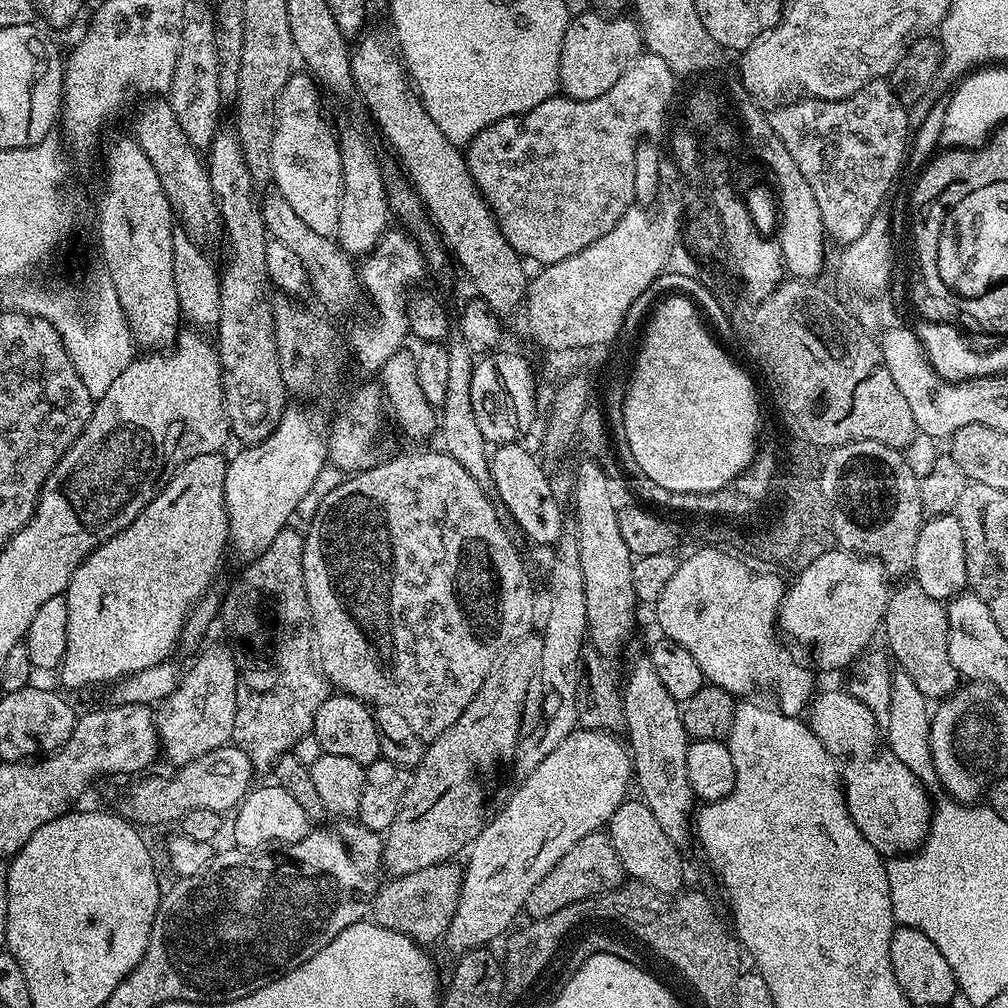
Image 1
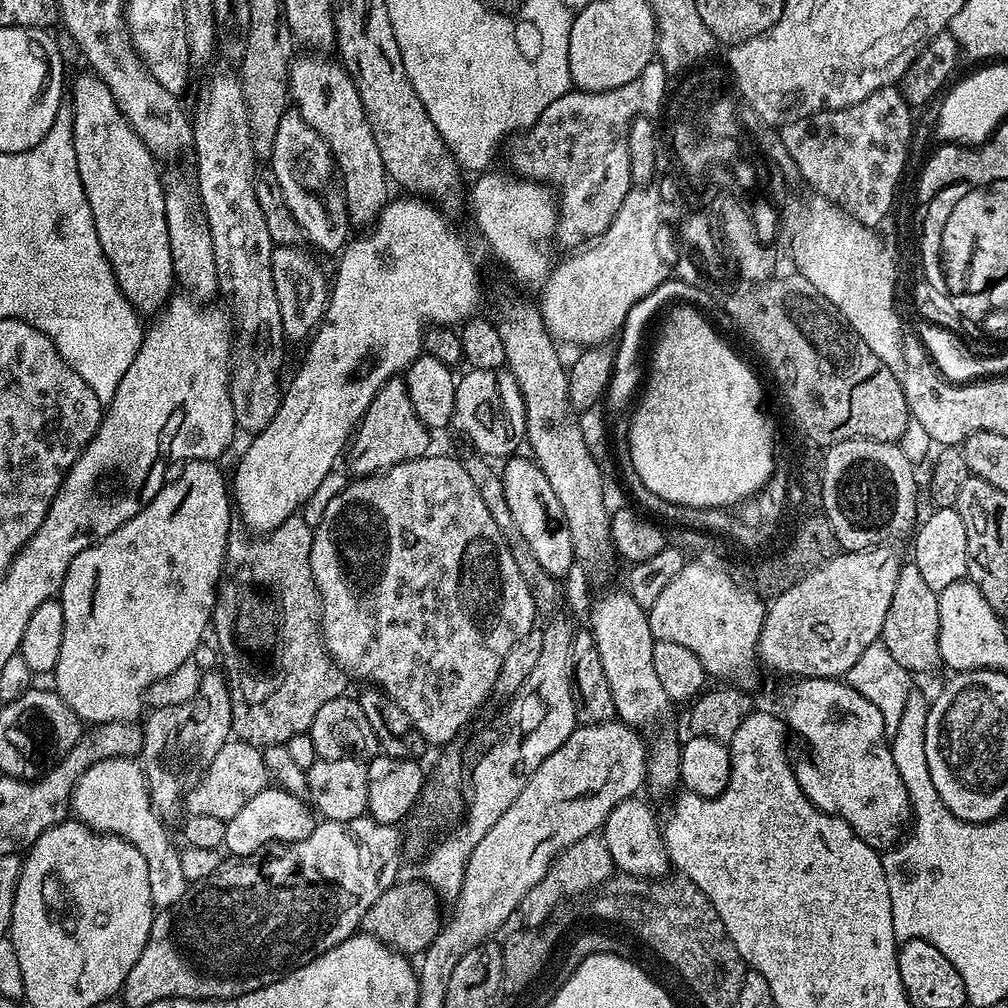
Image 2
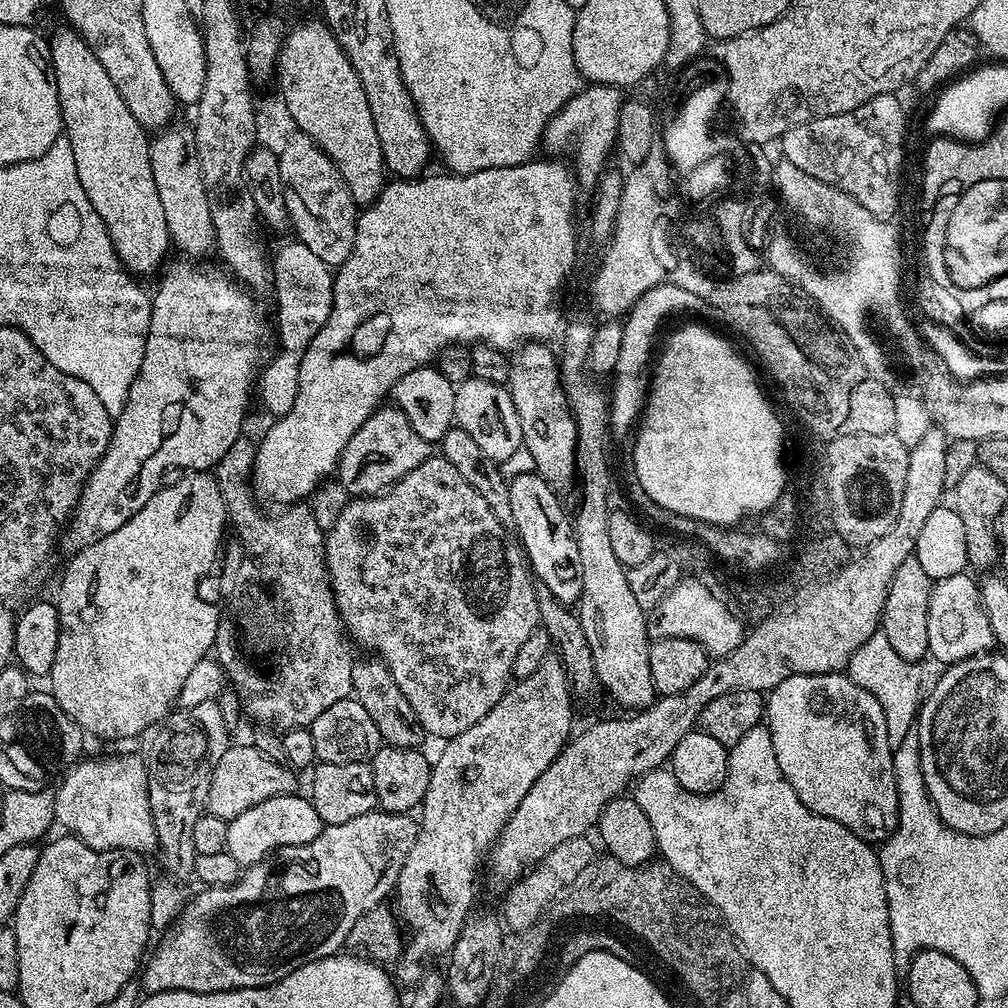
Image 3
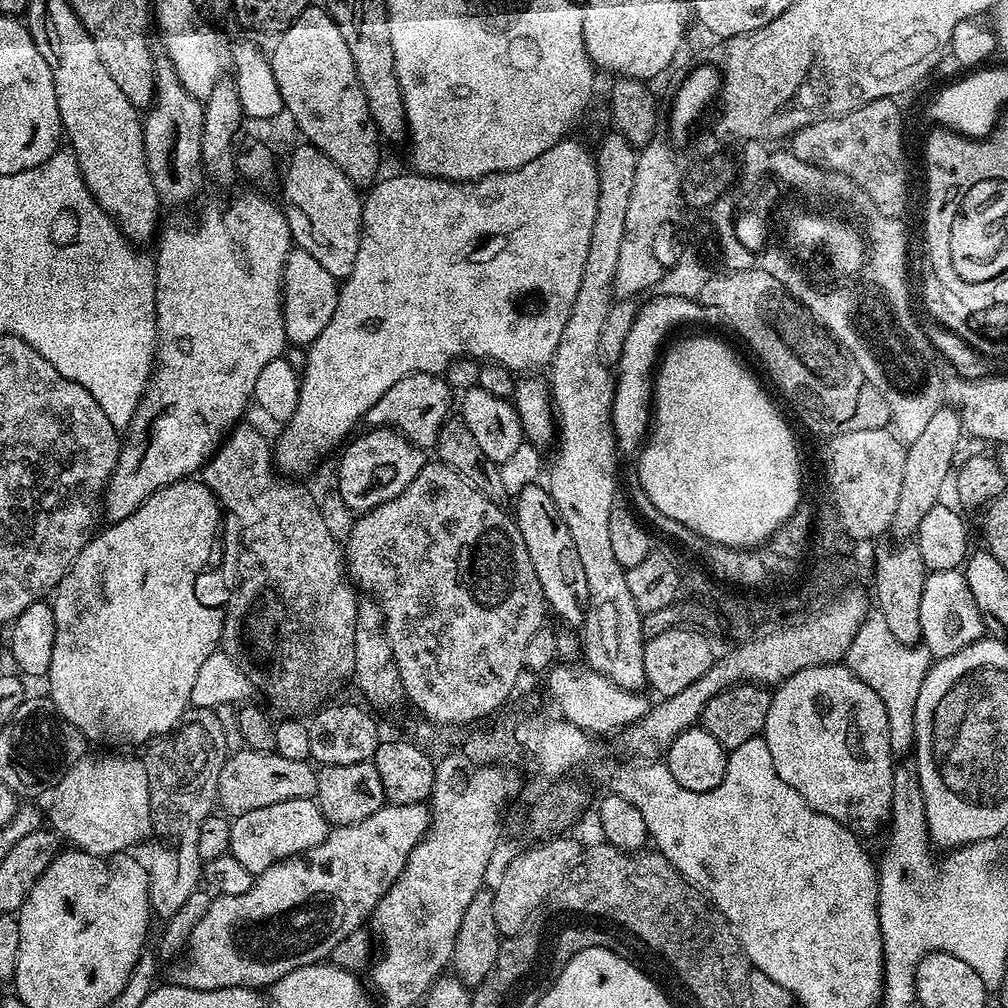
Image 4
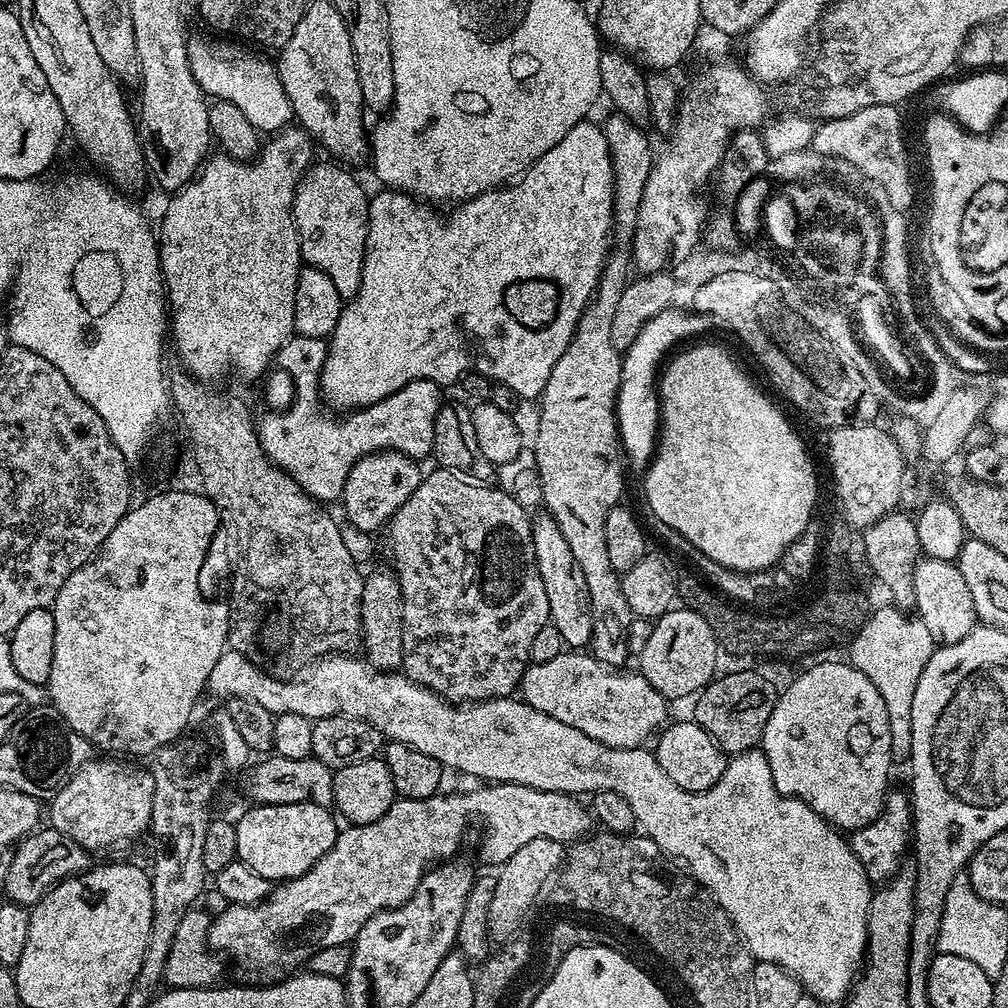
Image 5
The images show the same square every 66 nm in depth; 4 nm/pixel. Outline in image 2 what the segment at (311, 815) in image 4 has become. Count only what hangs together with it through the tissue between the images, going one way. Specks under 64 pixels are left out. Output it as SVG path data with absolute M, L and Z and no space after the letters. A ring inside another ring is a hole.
M269 786L254 794L254 798L250 798L250 802L246 802L246 806L234 814L234 818L226 821L224 848L230 850L232 856L249 856L267 848L269 844L304 840L312 833L312 816L313 809L301 797L279 786Z

